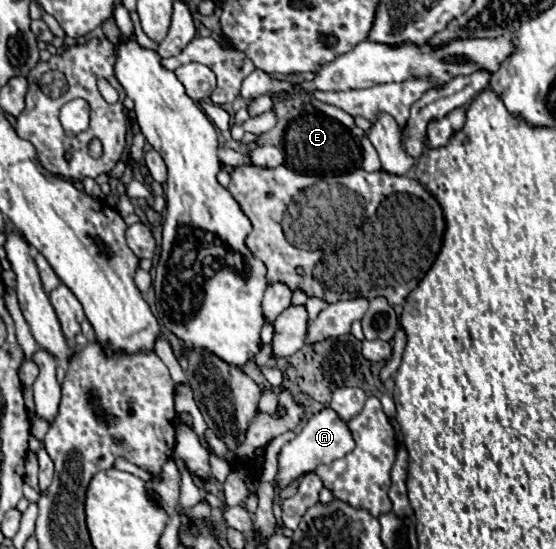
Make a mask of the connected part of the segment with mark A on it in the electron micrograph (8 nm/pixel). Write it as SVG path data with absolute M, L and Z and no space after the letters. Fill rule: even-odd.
M326 407L318 415L314 415L290 443L286 443L280 449L278 471L276 471L276 487L286 489L292 481L302 477L304 473L314 471L320 463L332 463L334 459L344 457L352 449L354 449L354 441L352 441L352 435L350 435L346 423L340 421L338 415L330 407Z

